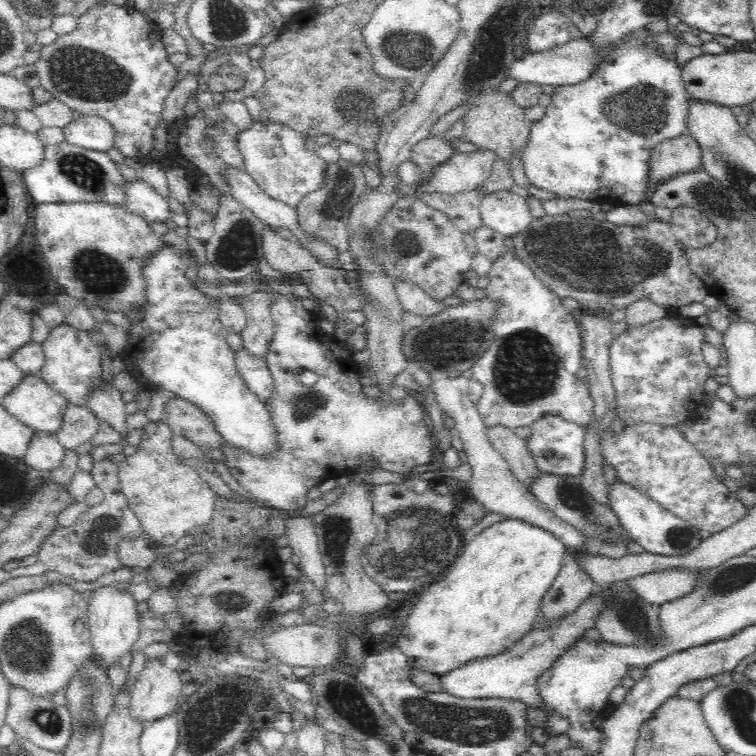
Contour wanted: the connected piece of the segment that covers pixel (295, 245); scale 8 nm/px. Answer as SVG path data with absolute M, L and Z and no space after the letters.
M263 224L262 229L263 252L266 261L270 267L280 272L289 274L300 274L303 284L308 286L310 292L321 300L334 306L335 310L340 313L348 313L352 310L361 310L361 298L350 283L344 279L342 269L332 268L321 264L306 248L298 242L282 237L279 233L270 229L270 225Z

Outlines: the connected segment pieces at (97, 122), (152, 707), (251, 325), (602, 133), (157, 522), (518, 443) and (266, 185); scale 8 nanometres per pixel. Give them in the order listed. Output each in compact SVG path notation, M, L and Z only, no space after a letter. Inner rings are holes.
M80 116L63 129L65 142L76 148L106 152L114 147L116 132L106 120L99 117Z
M159 658L148 660L129 695L128 711L133 720L144 724L174 714L174 710L178 708L178 700L182 696L179 666L170 669Z
M266 286L266 290L259 290L247 296L235 297L237 303L246 311L247 316L247 324L244 326L244 330L240 330L239 332L243 341L243 348L252 356L261 359L266 358L275 333L275 324L270 312L272 299L268 297L270 291L271 289Z
M642 28L624 35L620 40L622 44L586 81L555 87L544 117L530 125L528 143L520 154L532 187L554 193L559 198L577 198L600 204L638 204L648 197L651 151L660 142L687 134L690 113L690 100L681 86L681 65L664 60L660 51L651 46L649 32Z
M149 421L142 429L138 451L118 463L120 488L126 495L144 529L144 538L172 546L196 528L211 522L215 512L217 494L200 478L193 467L184 464L172 449L171 428L164 422Z
M502 425L491 426L485 430L490 444L508 463L514 477L531 493L533 480L541 473L527 447L527 440L516 435L515 430Z
M269 120L253 122L248 130L238 132L238 144L235 146L236 149L242 153L246 173L251 175L256 185L258 185L266 195L275 200L285 202L295 208L306 194L316 192L327 185L327 163L325 163L316 152L312 152L312 150L306 148L305 139L301 138L300 134L294 133L293 130L286 129L285 126L274 125Z

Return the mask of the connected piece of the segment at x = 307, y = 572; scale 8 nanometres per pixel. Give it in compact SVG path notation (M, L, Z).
M296 516L286 519L284 524L289 546L293 553L301 558L301 563L297 565L300 572L322 593L327 580L316 533L313 532L312 519L308 516Z

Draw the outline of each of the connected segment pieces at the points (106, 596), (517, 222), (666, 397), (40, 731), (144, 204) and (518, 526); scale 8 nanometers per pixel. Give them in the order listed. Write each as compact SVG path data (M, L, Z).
M115 585L102 586L93 594L94 598L90 601L87 610L94 656L102 664L112 664L112 662L118 662L126 650L130 651L139 638L137 602L128 590L119 590Z
M506 190L484 195L479 211L483 224L502 233L506 238L527 230L534 219L526 198Z
M666 315L641 327L628 327L609 346L611 381L616 392L616 414L625 426L648 422L664 426L679 426L694 417L696 408L703 403L705 385L711 370L702 356L704 335L695 319L683 315Z
M10 687L5 719L6 725L12 727L17 736L46 750L62 753L72 736L71 714L67 707L54 703L48 697L29 696L22 688Z
M141 179L128 182L126 184L126 207L138 215L144 216L148 222L162 222L170 219L170 207L168 207L167 200L158 195L150 184L143 182Z
M513 518L492 524L476 535L473 540L462 546L459 556L456 557L448 572L444 572L443 576L437 579L437 582L434 582L432 586L428 586L424 592L420 592L416 604L408 612L405 626L398 630L399 636L394 640L397 647L407 657L410 667L417 671L422 671L422 673L432 674L432 676L438 678L446 676L463 666L470 665L474 661L482 661L484 658L492 658L496 654L503 653L510 649L516 641L521 640L528 632L533 630L533 625L539 616L541 599L546 595L549 588L552 587L554 578L560 572L562 560L568 552L567 546L559 538L556 538L554 533L550 533L546 529L542 529L542 527Z

